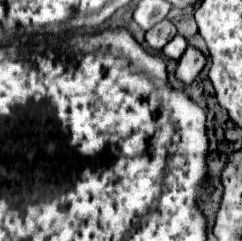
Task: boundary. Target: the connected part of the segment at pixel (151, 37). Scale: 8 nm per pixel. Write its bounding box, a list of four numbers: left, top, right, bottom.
[146,20,176,52]

